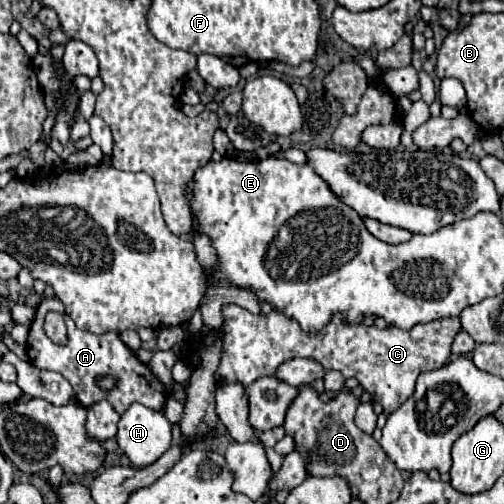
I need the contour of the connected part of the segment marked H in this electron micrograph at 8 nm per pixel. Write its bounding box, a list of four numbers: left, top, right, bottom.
[116,403,172,467]

